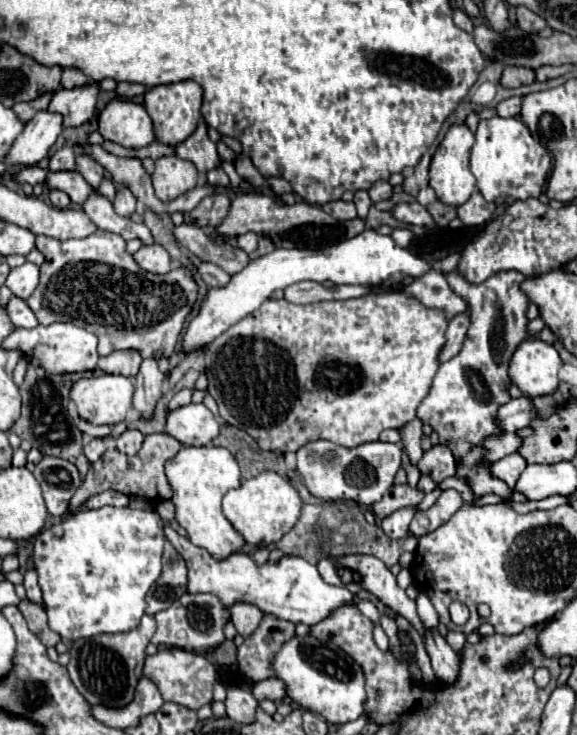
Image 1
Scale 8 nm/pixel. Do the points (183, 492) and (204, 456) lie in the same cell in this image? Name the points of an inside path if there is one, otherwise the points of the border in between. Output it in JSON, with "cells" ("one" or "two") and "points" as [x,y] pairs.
{"cells":"one","points":[[195,474]]}

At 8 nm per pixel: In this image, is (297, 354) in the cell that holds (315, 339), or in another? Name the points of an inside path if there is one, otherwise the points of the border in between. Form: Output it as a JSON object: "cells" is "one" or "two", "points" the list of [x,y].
{"cells":"one","points":[[309,349]]}

